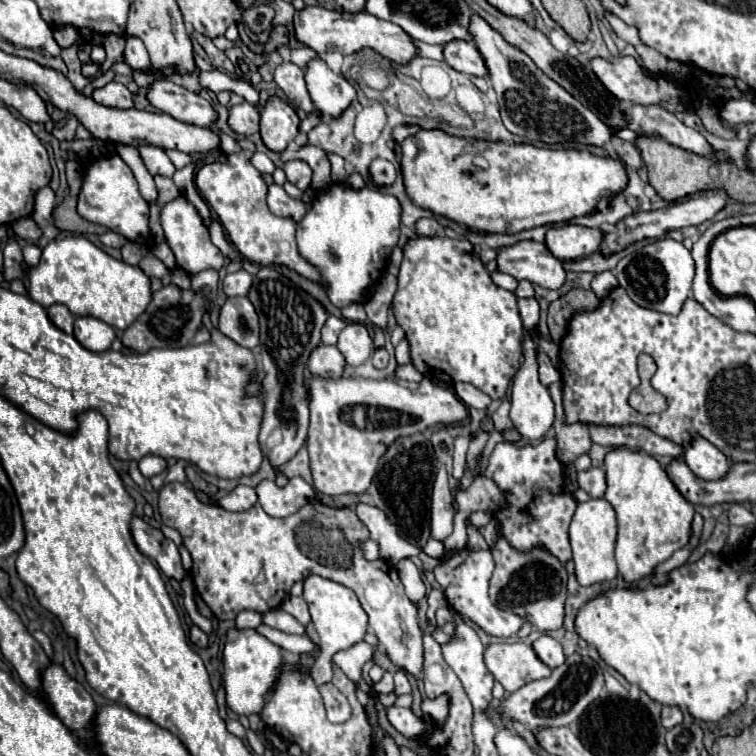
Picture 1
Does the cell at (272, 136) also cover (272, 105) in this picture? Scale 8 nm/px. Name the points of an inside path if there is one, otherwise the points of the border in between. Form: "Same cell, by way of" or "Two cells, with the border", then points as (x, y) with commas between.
Same cell, by way of (267, 121)

